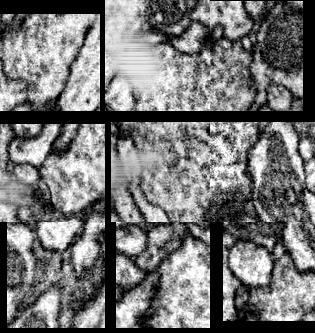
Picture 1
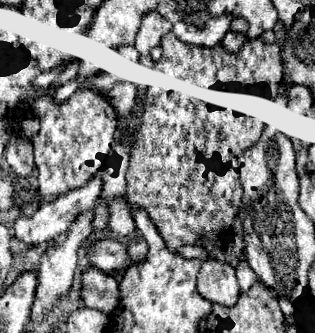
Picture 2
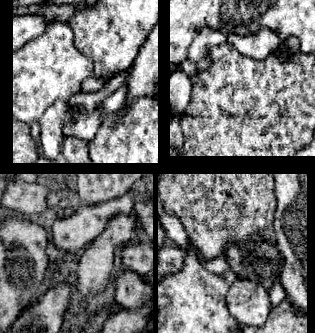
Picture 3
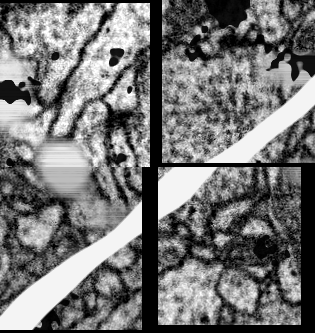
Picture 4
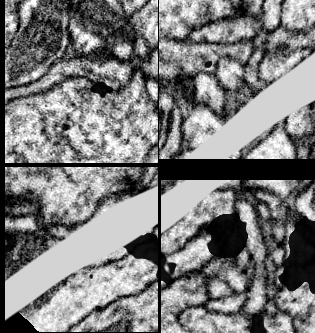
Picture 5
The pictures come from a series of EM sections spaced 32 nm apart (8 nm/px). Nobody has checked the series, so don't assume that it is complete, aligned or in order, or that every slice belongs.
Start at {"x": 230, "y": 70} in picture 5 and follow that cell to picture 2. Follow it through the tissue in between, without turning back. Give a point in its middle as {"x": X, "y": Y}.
{"x": 98, "y": 292}

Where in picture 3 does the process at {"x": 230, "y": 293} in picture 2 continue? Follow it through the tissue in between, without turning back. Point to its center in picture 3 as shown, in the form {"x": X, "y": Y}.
{"x": 248, "y": 303}

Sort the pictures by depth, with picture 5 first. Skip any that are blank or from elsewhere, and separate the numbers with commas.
5, 4, 1, 3, 2

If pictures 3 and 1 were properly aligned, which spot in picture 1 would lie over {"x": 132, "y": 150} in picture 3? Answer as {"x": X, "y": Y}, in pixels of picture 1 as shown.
{"x": 83, "y": 166}

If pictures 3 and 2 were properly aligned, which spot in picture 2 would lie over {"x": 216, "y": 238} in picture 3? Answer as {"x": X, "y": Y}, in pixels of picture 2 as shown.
{"x": 183, "y": 225}

